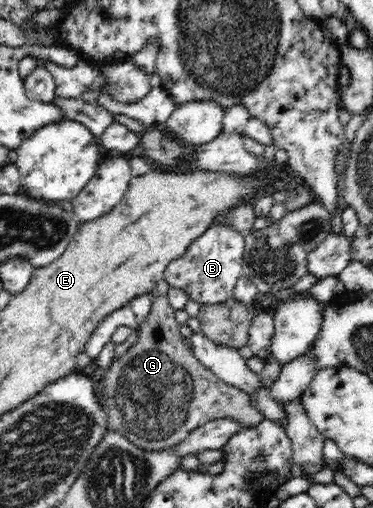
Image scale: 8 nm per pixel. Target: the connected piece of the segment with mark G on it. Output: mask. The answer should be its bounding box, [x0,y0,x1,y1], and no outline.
[103,292,264,451]

